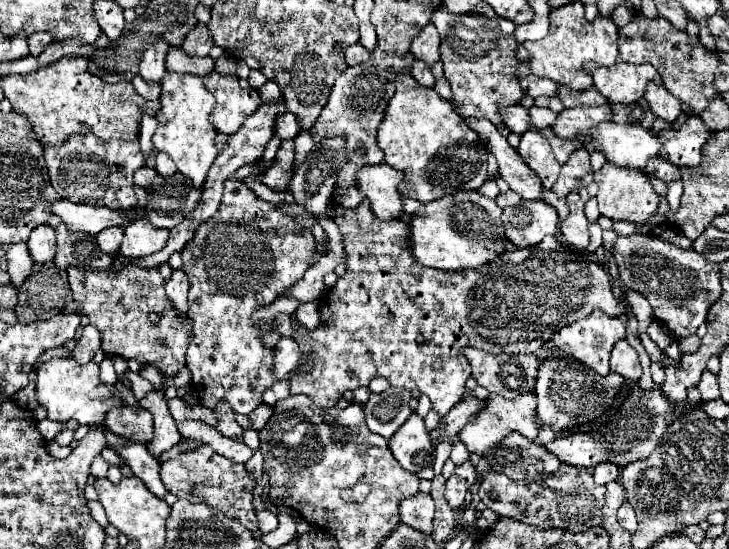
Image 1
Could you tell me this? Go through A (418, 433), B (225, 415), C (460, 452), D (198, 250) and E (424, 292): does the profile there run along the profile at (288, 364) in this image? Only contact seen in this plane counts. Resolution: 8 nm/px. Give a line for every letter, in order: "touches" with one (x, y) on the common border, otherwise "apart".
A: apart
B: apart
C: apart
D: touches (273, 363)
E: touches (299, 347)

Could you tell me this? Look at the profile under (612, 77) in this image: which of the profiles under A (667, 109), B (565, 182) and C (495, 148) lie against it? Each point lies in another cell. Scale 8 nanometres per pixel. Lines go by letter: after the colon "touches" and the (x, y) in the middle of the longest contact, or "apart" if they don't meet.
A: touches (646, 87)
B: apart
C: apart

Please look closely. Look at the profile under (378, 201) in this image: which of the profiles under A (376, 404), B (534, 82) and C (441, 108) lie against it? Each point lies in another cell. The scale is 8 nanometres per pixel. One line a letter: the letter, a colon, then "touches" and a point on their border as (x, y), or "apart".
A: apart
B: apart
C: touches (402, 177)

